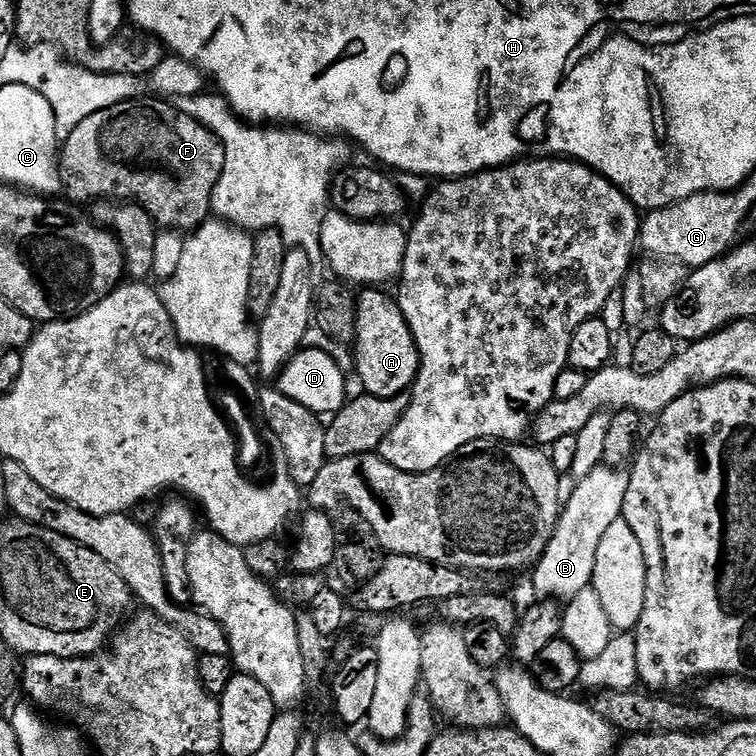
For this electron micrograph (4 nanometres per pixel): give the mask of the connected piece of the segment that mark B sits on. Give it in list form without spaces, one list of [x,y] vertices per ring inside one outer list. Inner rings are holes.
[[[606,412],[594,415],[574,438],[570,470],[576,479],[585,480],[573,490],[569,500],[567,497],[554,534],[542,558],[534,565],[531,575],[533,574],[532,584],[536,587],[537,597],[567,602],[575,598],[583,588],[589,587],[598,545],[606,535],[606,530],[610,530],[610,526],[614,526],[614,522],[624,515],[624,503],[630,496],[629,473],[619,468],[600,466],[604,459],[602,449],[610,420],[611,415]]]

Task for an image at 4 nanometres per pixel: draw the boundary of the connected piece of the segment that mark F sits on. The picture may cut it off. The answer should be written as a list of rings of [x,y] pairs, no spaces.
[[[137,98],[127,100],[121,104],[110,106],[106,110],[98,110],[98,114],[90,114],[90,118],[86,118],[86,122],[78,122],[78,126],[74,126],[74,134],[70,134],[70,138],[66,138],[58,152],[60,187],[63,195],[69,201],[75,202],[80,206],[84,206],[84,203],[87,205],[89,202],[135,202],[141,208],[145,208],[153,220],[157,222],[169,220],[172,223],[169,225],[174,226],[176,232],[188,234],[209,219],[212,212],[214,186],[218,186],[218,178],[224,169],[224,147],[221,146],[220,139],[213,132],[206,130],[206,126],[202,126],[194,118],[190,118],[190,114],[182,114],[182,110],[178,110],[175,103],[169,102],[164,98],[151,99]]]

